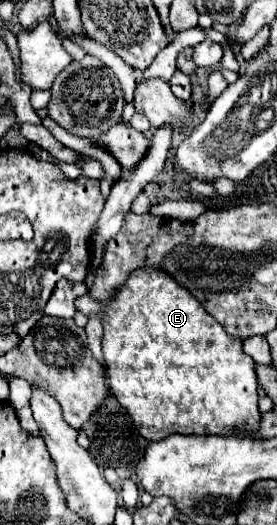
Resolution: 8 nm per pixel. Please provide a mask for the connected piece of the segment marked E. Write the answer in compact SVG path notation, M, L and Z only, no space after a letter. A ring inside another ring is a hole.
M145 266L131 272L121 288L101 306L91 294L83 294L75 300L75 308L85 316L101 312L103 338L101 348L105 356L105 374L111 392L119 404L133 418L135 428L149 442L165 440L173 430L189 426L201 432L225 434L229 428L239 428L239 436L253 436L259 424L257 410L257 374L255 362L243 352L243 342L233 340L213 316L201 308L201 302L181 284L177 284L159 266Z

